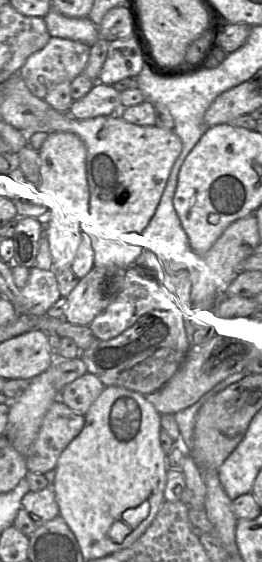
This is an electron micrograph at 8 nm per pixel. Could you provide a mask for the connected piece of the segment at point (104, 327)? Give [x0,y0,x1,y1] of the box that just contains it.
[89,266,159,339]

